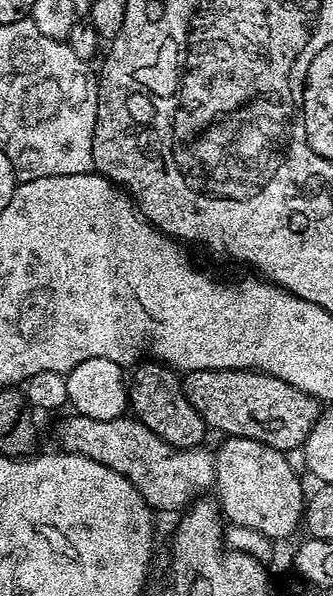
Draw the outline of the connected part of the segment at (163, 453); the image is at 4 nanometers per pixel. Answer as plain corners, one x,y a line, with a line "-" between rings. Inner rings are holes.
80,414
70,417
64,420
63,427
59,430
63,437
62,449
68,454
89,456
89,460
97,460
97,464
105,464
105,468
121,472
121,476
125,476
129,484
133,484
141,492
152,511
182,511
196,501
200,492
212,489
215,460
210,449
178,450
131,416
113,420
89,420
89,416

